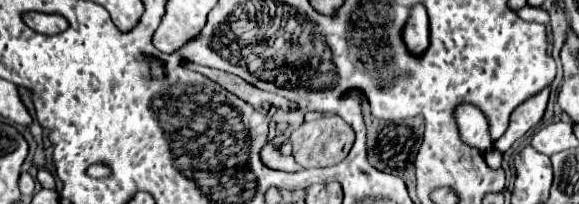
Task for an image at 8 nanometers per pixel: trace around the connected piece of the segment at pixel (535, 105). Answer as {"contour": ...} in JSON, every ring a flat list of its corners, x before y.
{"contour":[[549,88,541,90,537,96,531,96,525,104,521,104,513,114,511,114,511,120,509,120,509,126,507,126,507,132,493,142,493,148,497,152,505,152,517,138,521,138,529,128,533,128,535,124,539,124,543,112,545,112,545,106,547,106,547,100,549,100]]}

